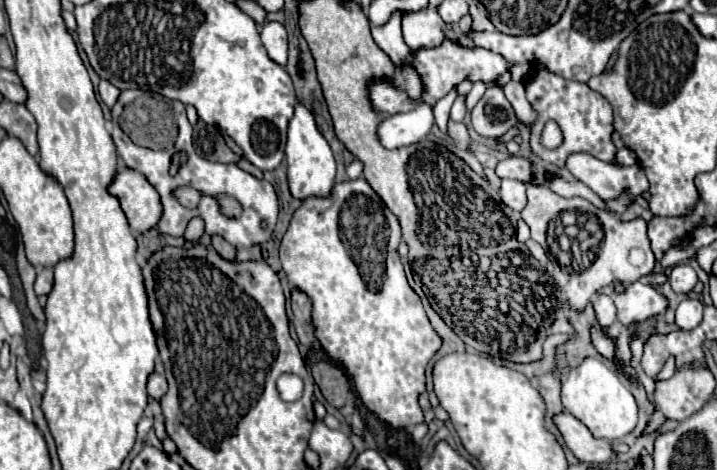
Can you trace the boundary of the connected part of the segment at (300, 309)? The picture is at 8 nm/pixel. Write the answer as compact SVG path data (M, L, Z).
M292 290L290 304L292 304L292 312L294 312L294 330L298 334L298 340L306 348L320 348L318 338L314 336L310 298L304 292L300 292L300 290Z

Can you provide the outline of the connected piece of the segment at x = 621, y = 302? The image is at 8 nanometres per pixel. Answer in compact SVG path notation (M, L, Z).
M640 280L626 284L626 290L622 294L612 294L612 298L618 308L618 320L628 328L636 326L644 318L664 314L668 304L660 292L656 292L650 284L642 284Z

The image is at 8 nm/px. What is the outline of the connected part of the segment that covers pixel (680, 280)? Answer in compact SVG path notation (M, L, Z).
M678 264L672 268L672 274L670 274L670 284L674 288L674 292L678 294L688 294L692 292L692 288L696 286L698 282L698 276L696 276L696 270L686 266L686 264Z

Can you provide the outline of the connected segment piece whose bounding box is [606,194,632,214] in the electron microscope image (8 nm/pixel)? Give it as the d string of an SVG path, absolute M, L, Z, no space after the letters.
M622 194L620 198L616 198L616 200L608 200L606 202L608 204L608 208L612 210L612 212L618 212L618 214L622 214L630 204L632 204L632 200L628 198L628 194Z

